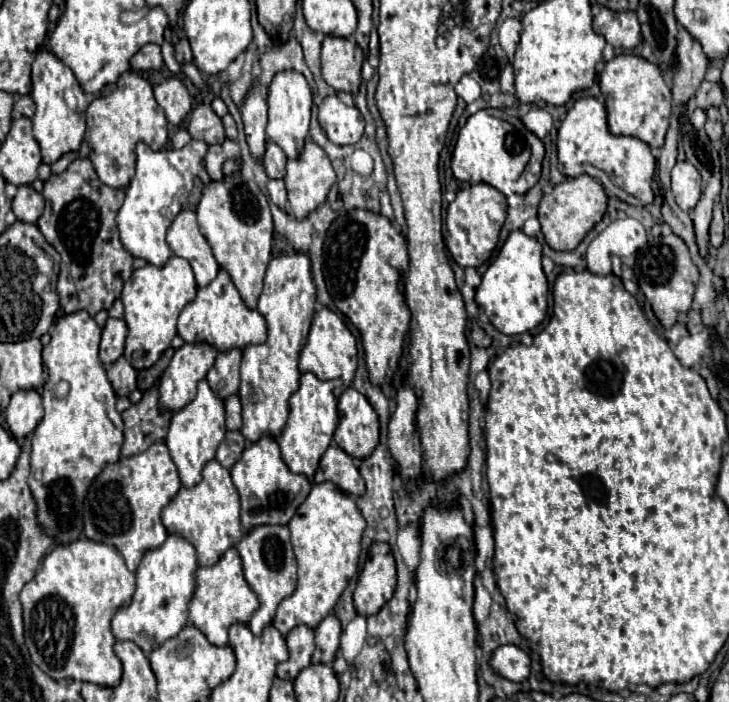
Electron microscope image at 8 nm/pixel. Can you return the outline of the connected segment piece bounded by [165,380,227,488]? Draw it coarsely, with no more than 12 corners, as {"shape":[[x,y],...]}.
{"shape":[[205,380],[173,414],[165,444],[185,488],[225,438],[225,406]]}

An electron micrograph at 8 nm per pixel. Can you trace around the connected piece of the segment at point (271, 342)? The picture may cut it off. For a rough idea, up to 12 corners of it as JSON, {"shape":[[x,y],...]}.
{"shape":[[307,254],[269,262],[245,348],[241,434],[279,438],[315,312]]}

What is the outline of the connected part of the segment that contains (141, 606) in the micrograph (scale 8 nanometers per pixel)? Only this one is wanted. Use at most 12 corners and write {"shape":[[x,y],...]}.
{"shape":[[195,548],[145,552],[117,640],[145,654],[177,636],[195,592]]}

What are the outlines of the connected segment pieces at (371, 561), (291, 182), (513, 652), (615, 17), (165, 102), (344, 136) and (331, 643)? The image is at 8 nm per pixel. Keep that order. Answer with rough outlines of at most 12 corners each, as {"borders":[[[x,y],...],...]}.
{"borders":[[[375,542],[353,592],[355,610],[375,616],[395,592],[389,544]],[[309,140],[287,160],[285,186],[297,220],[317,210],[333,184],[327,154]],[[499,646],[491,668],[511,682],[529,678],[531,660],[517,646]],[[609,8],[593,18],[593,30],[613,46],[641,44],[635,12]],[[179,78],[155,86],[155,100],[171,124],[191,110],[191,96]],[[337,96],[321,102],[319,124],[333,144],[357,144],[359,110]],[[335,614],[315,628],[315,664],[333,664],[341,624]]]}

